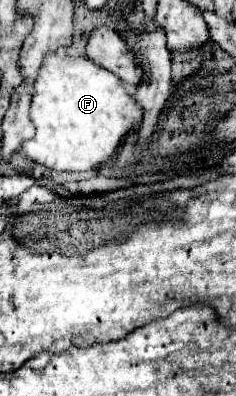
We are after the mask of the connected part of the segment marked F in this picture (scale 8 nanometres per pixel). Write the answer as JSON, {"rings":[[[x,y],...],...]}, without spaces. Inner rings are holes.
{"rings":[[[49,53],[35,81],[29,117],[37,133],[23,143],[21,151],[47,169],[81,173],[105,163],[121,141],[141,127],[143,107],[135,103],[117,75],[91,59]]]}

